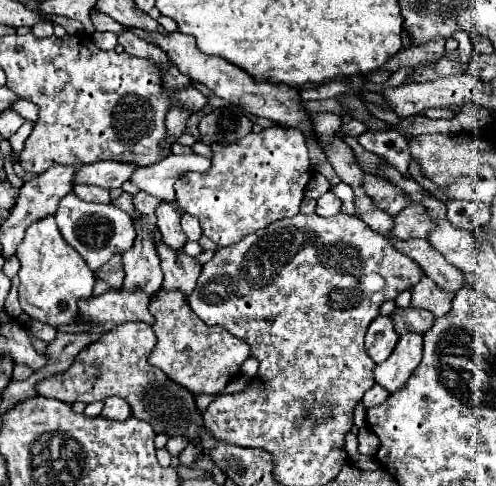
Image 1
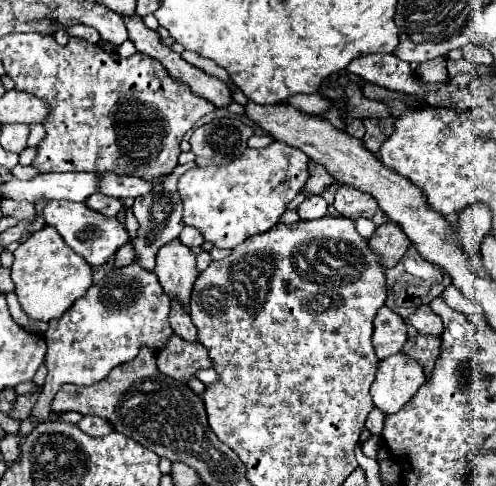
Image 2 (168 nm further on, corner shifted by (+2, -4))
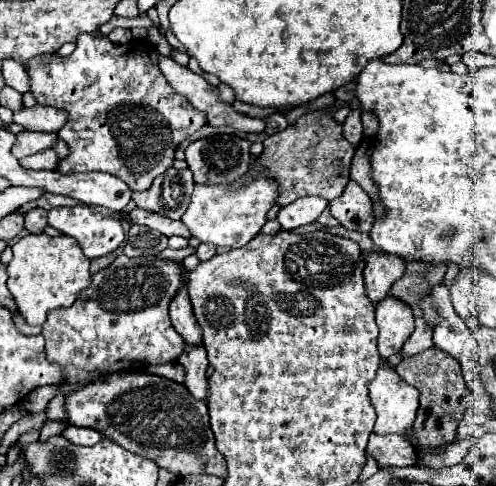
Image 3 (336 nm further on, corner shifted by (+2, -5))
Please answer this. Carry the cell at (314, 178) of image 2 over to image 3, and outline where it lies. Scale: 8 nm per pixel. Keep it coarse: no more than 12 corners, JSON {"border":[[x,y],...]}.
{"border":[[326,111],[266,137],[280,207],[344,191],[355,147]]}

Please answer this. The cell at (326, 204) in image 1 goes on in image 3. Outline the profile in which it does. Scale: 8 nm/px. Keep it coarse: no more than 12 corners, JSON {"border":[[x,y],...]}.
{"border":[[300,197],[276,217],[280,231],[314,223],[328,201]]}

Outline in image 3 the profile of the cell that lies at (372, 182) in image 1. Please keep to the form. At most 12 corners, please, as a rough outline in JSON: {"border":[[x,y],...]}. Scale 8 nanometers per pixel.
{"border":[[356,181],[330,201],[330,213],[346,229],[368,233],[372,201]]}

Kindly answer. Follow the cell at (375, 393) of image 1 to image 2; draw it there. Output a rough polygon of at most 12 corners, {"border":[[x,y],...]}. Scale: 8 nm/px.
{"border":[[374,410],[366,418],[366,428],[380,436],[384,414]]}

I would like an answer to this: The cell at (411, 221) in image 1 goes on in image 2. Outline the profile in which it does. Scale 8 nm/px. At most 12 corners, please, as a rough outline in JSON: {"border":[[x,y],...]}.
{"border":[[388,220],[368,240],[384,266],[392,268],[412,242]]}

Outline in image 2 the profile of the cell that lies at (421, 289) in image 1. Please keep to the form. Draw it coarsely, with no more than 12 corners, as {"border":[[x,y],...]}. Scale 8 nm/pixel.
{"border":[[428,304],[408,320],[422,334],[440,336],[444,326]]}

